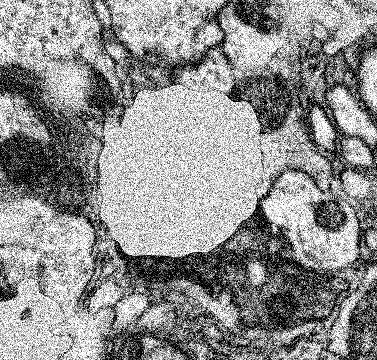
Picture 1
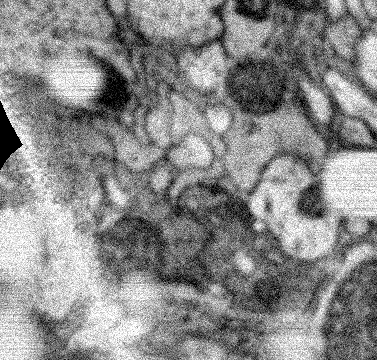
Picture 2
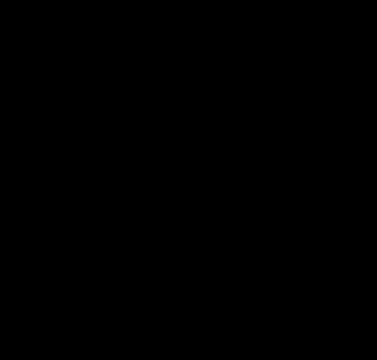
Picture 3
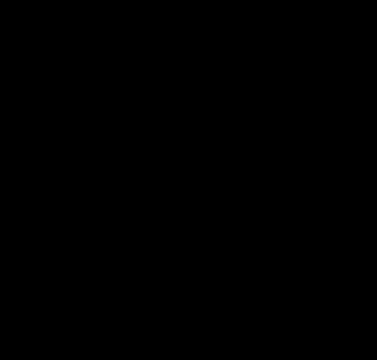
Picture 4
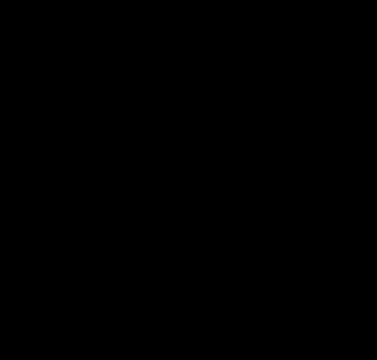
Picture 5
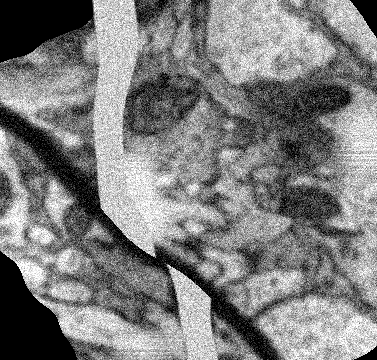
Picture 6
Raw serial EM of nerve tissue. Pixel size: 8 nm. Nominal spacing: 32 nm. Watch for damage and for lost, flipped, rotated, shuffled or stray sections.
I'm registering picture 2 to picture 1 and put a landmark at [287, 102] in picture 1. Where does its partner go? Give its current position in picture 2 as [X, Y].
[281, 85]

